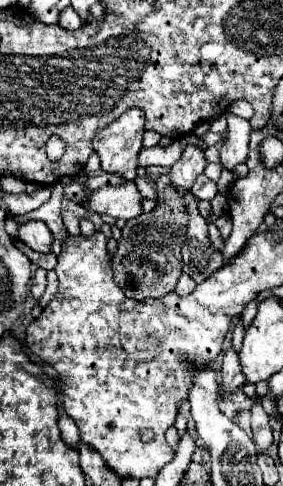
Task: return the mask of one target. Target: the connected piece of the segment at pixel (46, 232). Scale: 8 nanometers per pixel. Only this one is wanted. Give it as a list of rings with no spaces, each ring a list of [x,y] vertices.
[[[25,222],[19,226],[19,240],[35,252],[51,252],[51,230],[43,222]]]

